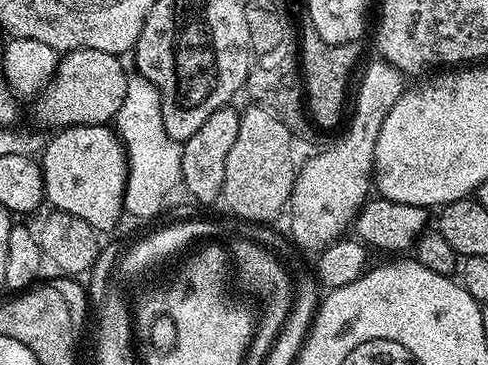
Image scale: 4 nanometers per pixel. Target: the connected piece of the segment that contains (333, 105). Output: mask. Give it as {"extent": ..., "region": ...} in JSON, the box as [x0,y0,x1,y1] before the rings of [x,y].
{"extent":[299,21,361,129],"region":[[[304,21],[303,28],[299,30],[299,63],[303,77],[303,95],[307,101],[307,112],[312,123],[318,129],[338,127],[342,119],[337,116],[337,108],[346,111],[347,100],[345,95],[350,95],[349,79],[353,76],[353,67],[361,56],[360,43],[332,44],[324,42],[319,37],[312,23]]]}

